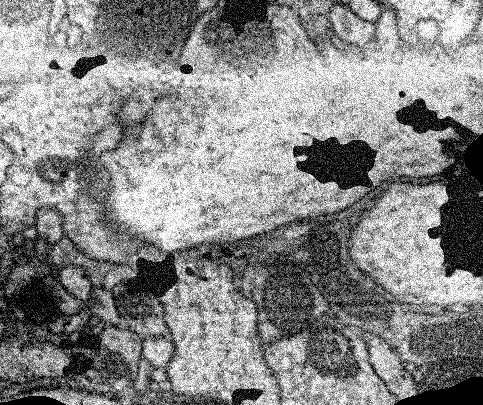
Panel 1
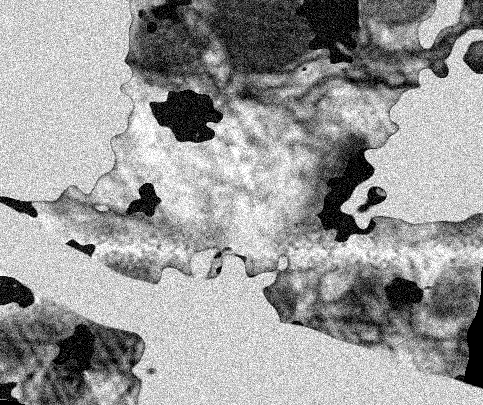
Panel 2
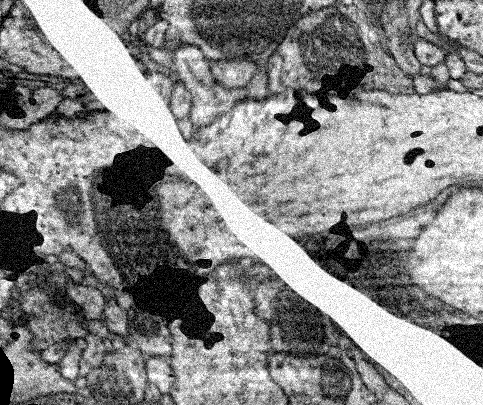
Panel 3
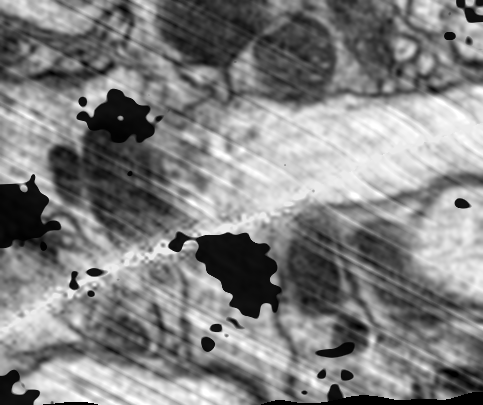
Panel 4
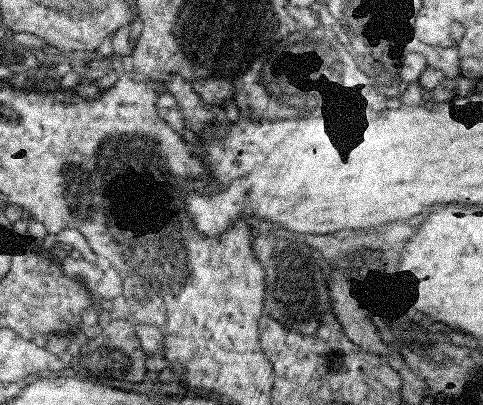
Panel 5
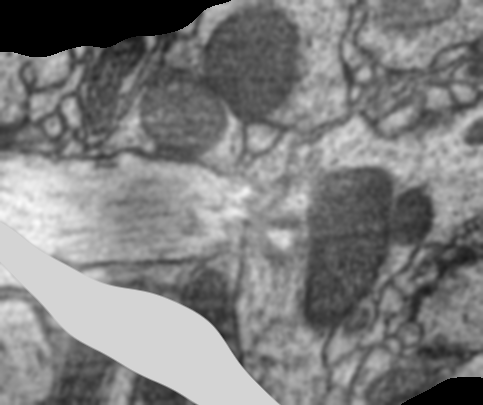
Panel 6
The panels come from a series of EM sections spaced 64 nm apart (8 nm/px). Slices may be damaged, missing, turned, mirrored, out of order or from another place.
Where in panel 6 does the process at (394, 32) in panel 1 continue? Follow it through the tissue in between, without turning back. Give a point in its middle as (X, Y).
(53, 126)

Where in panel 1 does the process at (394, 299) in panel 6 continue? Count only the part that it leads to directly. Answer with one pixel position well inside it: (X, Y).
(101, 302)

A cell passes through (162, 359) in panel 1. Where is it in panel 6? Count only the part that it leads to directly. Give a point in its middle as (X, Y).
(342, 373)

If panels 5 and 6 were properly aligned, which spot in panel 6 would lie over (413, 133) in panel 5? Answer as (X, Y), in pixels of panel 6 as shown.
(70, 185)

